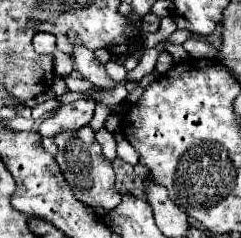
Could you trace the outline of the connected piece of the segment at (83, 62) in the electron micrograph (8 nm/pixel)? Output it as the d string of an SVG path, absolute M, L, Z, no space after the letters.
M69 32L67 38L75 42L73 44L73 60L75 60L75 68L83 74L83 78L89 80L97 88L103 88L103 90L113 88L115 82L107 76L105 66L95 58L95 54L89 48L85 48L83 44L77 42L77 34L75 32Z

